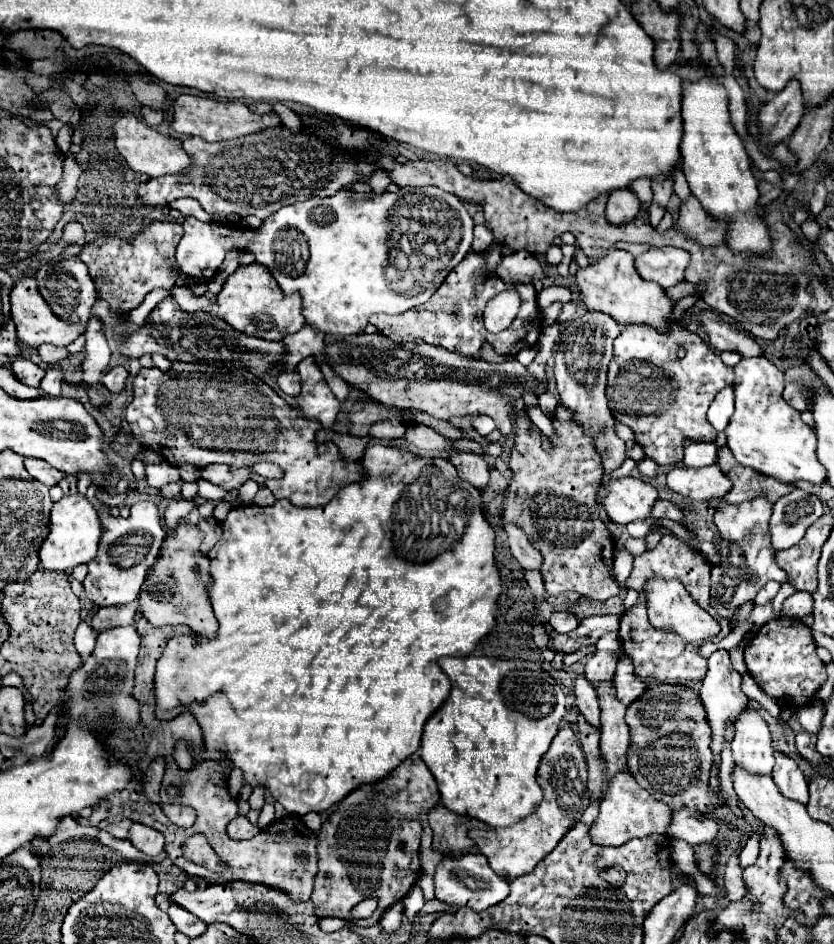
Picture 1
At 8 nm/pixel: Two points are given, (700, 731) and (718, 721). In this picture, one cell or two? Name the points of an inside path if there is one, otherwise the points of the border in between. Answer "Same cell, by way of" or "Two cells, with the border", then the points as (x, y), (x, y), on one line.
Two cells, with the border (700, 693), (701, 699), (704, 700), (707, 719), (712, 729), (710, 748), (713, 764), (710, 770), (709, 789), (718, 798), (719, 806)

